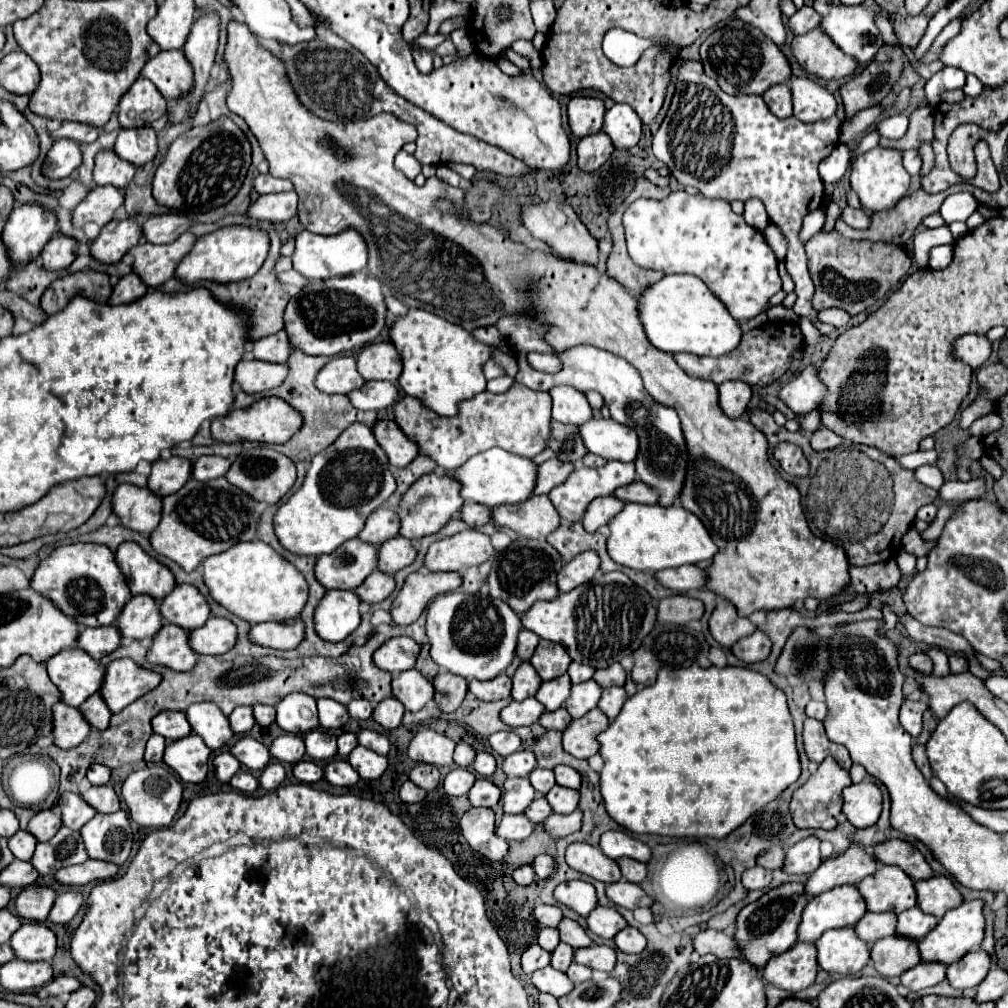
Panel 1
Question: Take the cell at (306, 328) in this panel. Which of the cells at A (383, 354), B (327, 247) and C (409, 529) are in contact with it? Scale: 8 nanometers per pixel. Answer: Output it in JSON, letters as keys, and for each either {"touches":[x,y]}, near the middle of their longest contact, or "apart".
{"A":{"touches":[369,343]},"B":{"touches":[337,276]},"C":"apart"}

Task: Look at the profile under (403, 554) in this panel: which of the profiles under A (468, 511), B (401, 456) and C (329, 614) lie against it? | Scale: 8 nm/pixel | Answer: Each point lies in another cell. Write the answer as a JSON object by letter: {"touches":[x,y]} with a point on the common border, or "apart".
{"A":"apart","B":"apart","C":"apart"}

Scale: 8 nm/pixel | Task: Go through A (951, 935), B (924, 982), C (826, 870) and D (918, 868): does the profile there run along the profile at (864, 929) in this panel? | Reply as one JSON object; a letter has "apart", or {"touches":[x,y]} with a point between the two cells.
{"A":"apart","B":"apart","C":"apart","D":"apart"}

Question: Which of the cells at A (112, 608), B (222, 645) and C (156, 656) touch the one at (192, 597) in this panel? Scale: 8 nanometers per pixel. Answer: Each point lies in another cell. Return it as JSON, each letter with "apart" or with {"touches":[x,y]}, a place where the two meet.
{"A":"apart","B":{"touches":[201,625]},"C":{"touches":[176,626]}}

